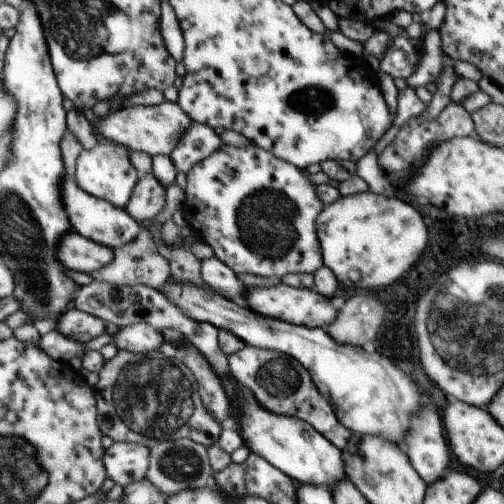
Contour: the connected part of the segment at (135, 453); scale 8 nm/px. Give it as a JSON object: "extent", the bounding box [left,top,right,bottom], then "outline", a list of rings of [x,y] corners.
{"extent":[104,442,148,487],"outline":[[[148,442],[138,445],[137,443],[112,443],[104,454],[105,472],[114,484],[124,487],[132,482],[144,478],[148,468]]]}

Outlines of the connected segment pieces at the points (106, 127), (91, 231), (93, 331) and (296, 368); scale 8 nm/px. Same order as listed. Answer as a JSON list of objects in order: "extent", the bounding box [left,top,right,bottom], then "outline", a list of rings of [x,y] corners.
[{"extent":[91,101,193,157],"outline":[[[164,101],[158,105],[144,107],[143,105],[129,105],[117,108],[106,115],[104,119],[91,123],[93,131],[97,131],[101,137],[109,139],[117,145],[123,145],[126,149],[147,153],[150,157],[168,156],[176,148],[182,135],[190,128],[193,120],[185,114],[184,110],[175,102]]]},{"extent":[61,177,141,249],"outline":[[[65,177],[64,181],[61,182],[61,202],[64,202],[64,211],[68,215],[68,221],[72,223],[73,231],[93,242],[114,249],[120,248],[121,245],[127,245],[128,242],[139,236],[141,224],[137,223],[128,214],[128,211],[87,194],[76,185],[73,177]]]},{"extent":[55,308,110,345],"outline":[[[75,308],[62,311],[56,320],[55,329],[69,340],[82,345],[104,331],[110,330],[99,317]]]},{"extent":[226,344,351,452],"outline":[[[244,344],[241,350],[226,355],[228,372],[265,410],[308,422],[342,452],[351,440],[351,432],[334,415],[329,401],[312,383],[309,373],[292,356]]]}]

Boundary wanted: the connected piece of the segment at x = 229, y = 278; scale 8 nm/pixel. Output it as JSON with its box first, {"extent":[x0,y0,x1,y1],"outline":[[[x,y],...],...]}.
{"extent":[200,255,247,307],"outline":[[[211,255],[200,259],[200,277],[205,286],[234,303],[247,307],[244,301],[245,286],[237,279],[234,272]]]}

